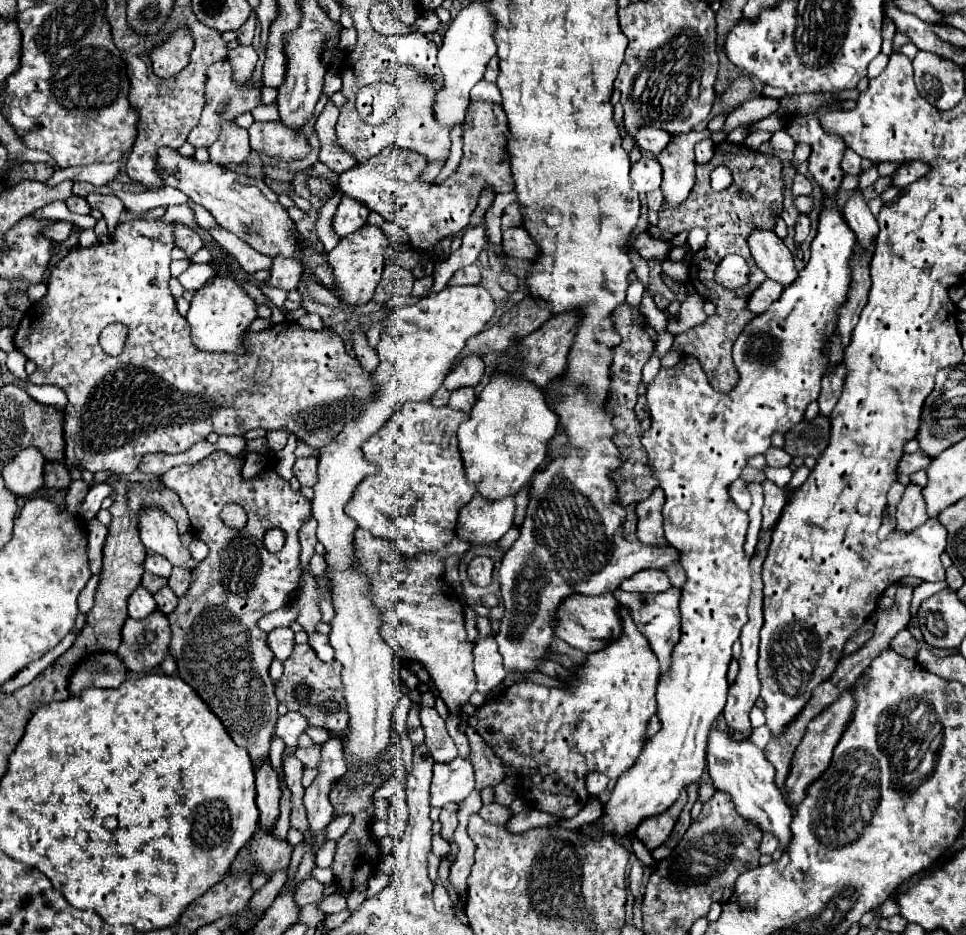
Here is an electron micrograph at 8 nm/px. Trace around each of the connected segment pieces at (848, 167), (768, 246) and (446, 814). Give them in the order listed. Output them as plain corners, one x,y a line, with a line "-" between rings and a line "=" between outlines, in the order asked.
846,151
846,153
844,153
844,159
842,159
842,169
844,169
844,173
854,173
854,175
862,173
860,161
862,161
862,157
856,155
856,151
=
752,231
748,245
756,265
766,273
766,277
782,283
784,287
798,277
794,255
774,231
=
448,803
448,807
442,809
440,813
440,823
442,823
442,837
446,841
452,839
452,833
454,829
458,827
458,803

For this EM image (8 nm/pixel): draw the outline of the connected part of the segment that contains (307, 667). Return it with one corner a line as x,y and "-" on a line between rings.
308,643
294,645
292,655
284,661
284,673
276,683
276,697
290,711
302,713
308,719
310,727
324,727
334,733
344,731
348,723
348,713
346,713
346,701
342,695
340,671
342,671
342,663
338,661
324,663
316,659
316,651
312,651

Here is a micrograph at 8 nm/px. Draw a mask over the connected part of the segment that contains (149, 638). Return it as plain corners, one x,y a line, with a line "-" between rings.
154,611
148,615
148,619
140,621
126,619
122,635
124,637
116,653
120,659
124,659
128,671
152,671
168,653
170,625
168,617
162,611

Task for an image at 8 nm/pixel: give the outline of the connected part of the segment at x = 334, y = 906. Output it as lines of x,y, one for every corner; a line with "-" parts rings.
330,895
330,897
326,897
322,903
320,903
320,911
322,913
326,913
326,915
330,915
330,913
338,913
338,911
342,911
346,907
346,897
340,897
340,895

